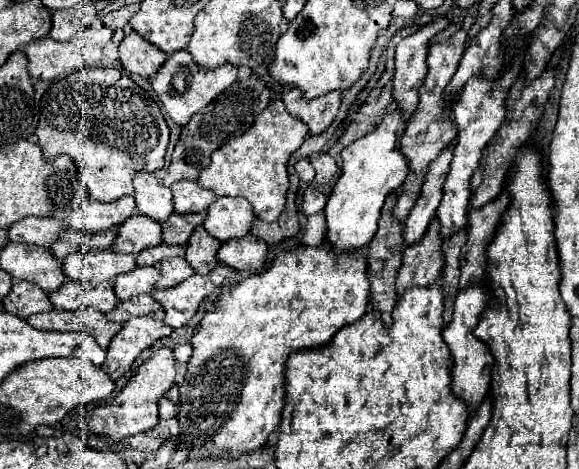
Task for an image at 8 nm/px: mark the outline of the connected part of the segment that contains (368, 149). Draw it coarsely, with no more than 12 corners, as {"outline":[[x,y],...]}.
{"outline":[[402,111],[342,149],[326,237],[358,251],[408,175]]}

